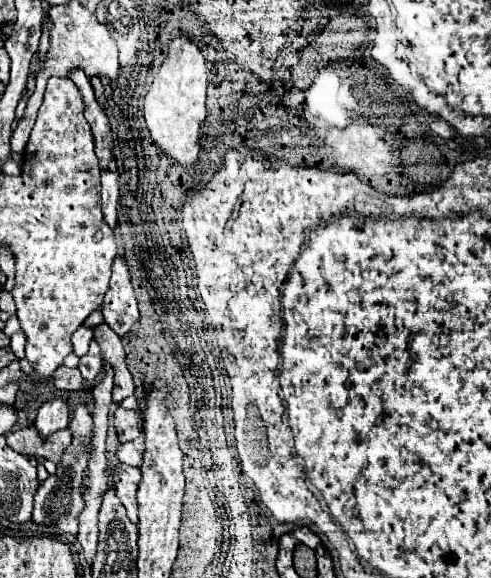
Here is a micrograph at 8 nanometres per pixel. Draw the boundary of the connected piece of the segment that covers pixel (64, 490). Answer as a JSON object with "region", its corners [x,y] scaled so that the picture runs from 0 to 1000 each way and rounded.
{"region":[[[159,697],[151,704],[143,746],[147,746],[151,760],[147,760],[143,773],[134,777],[126,798],[118,801],[118,818],[110,825],[98,825],[69,853],[65,901],[73,908],[110,908],[110,912],[118,912],[122,922],[155,926],[159,922],[159,891],[171,881],[167,832],[171,832],[171,811],[179,804],[179,791],[183,791],[183,756],[187,756],[187,718],[183,718],[175,697]]]}

